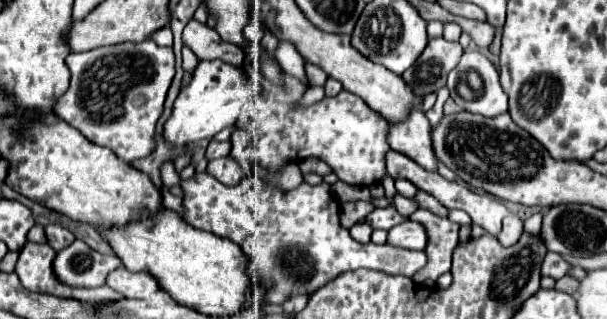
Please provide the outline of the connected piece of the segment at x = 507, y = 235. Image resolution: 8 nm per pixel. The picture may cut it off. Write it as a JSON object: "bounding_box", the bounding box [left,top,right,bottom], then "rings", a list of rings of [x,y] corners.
{"bounding_box":[498,215,524,247],"rings":[[[508,215],[504,219],[504,227],[498,235],[498,241],[504,245],[504,247],[510,247],[512,243],[516,243],[522,235],[522,229],[524,229],[524,221],[518,217],[518,215]]]}

